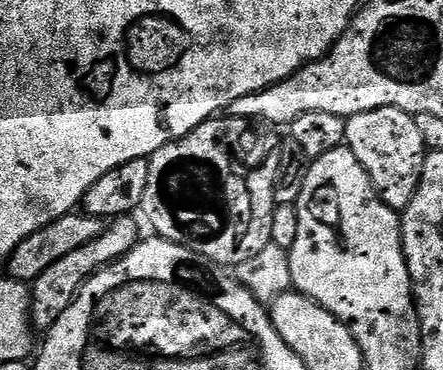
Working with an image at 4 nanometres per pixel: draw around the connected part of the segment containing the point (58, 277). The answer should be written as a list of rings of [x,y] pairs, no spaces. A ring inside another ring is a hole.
[[[133,216],[112,219],[100,236],[91,240],[91,244],[83,244],[83,248],[63,256],[63,260],[51,264],[51,268],[47,268],[43,276],[32,282],[29,292],[29,321],[34,331],[49,331],[59,320],[59,316],[63,316],[63,312],[71,308],[71,304],[77,298],[77,291],[88,282],[92,274],[97,273],[104,266],[119,261],[123,255],[137,247],[142,234],[135,219],[136,217]]]

